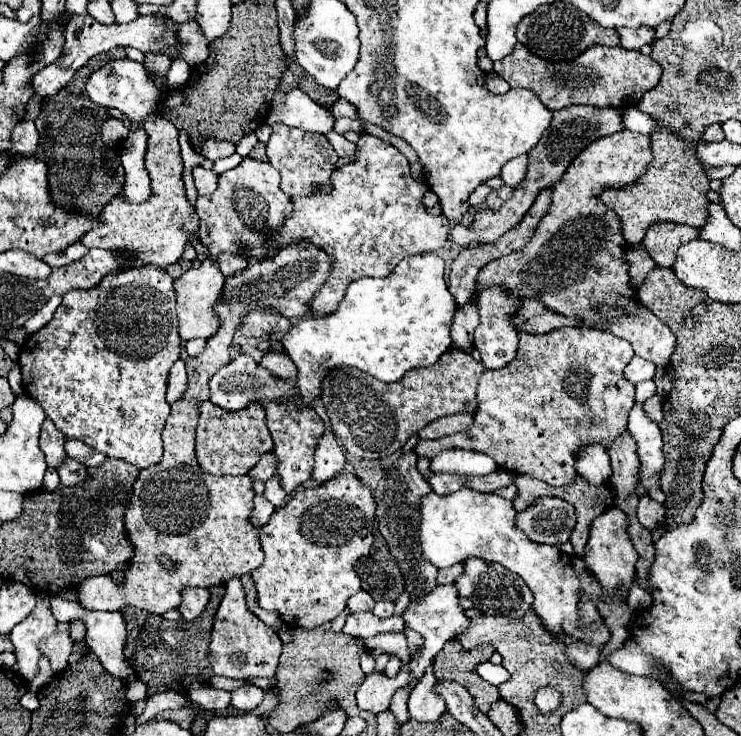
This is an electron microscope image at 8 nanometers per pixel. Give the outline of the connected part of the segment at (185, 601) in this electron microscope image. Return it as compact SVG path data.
M184 588L178 612L184 620L190 622L190 620L194 620L202 614L206 602L208 602L208 590L204 590L204 588Z

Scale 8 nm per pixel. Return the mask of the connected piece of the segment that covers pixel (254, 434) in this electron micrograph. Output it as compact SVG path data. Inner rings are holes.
M210 400L198 404L200 418L196 426L196 460L200 468L214 476L242 476L248 474L262 454L272 451L274 442L266 426L262 406L250 406L240 412L226 412Z

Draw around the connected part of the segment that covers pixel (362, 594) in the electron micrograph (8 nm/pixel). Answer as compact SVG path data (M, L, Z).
M360 590L360 592L356 592L354 596L350 596L348 598L348 610L350 612L360 612L360 610L370 610L372 606L374 606L374 600L372 600L372 596L366 592L366 590Z

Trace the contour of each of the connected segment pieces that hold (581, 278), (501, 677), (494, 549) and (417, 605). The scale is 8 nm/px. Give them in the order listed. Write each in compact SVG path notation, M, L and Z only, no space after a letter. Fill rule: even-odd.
M628 130L598 138L586 146L552 186L552 204L538 222L526 248L488 262L476 282L484 282L484 286L508 286L512 294L520 294L520 298L540 298L544 306L552 306L558 314L584 314L588 306L600 306L600 302L628 306L636 318L616 318L616 322L596 328L610 330L618 338L628 340L636 356L654 362L658 368L666 368L676 346L676 336L638 302L636 292L630 288L628 266L622 260L628 244L620 234L620 222L614 212L598 202L604 188L628 186L640 178L648 166L648 158L652 158L650 138Z
M482 662L477 666L478 676L492 686L500 686L502 682L510 680L510 672L502 665L492 664L492 662Z
M464 488L460 492L454 492L454 494L446 494L446 496L436 496L434 492L430 492L424 498L420 498L420 532L418 532L418 538L420 538L420 550L424 554L424 560L434 564L436 568L448 568L456 562L464 562L466 558L476 556L476 558L482 558L486 562L506 566L508 570L518 574L526 582L526 586L532 590L534 610L542 618L544 626L548 630L552 630L552 634L556 634L566 644L566 656L580 670L588 670L588 668L594 668L598 664L600 648L608 642L610 632L604 626L604 622L600 622L600 626L592 626L592 630L580 630L580 626L576 626L578 592L586 590L586 594L590 594L594 602L598 602L600 598L604 598L608 602L624 602L626 598L604 596L604 592L600 592L600 584L594 580L594 574L584 566L582 558L560 554L560 550L556 546L546 546L546 544L532 542L522 530L516 528L516 510L514 510L510 500L504 500L504 498L494 496L494 494L474 492L474 490L468 490L468 488Z
M448 584L448 586L442 586L442 588L434 588L432 594L426 594L422 600L412 600L408 604L408 608L404 610L402 618L406 622L406 628L416 630L416 632L420 632L424 636L424 644L422 644L420 652L414 658L410 658L410 662L408 662L410 680L408 680L406 688L412 690L422 680L422 676L426 674L426 668L434 662L434 658L442 650L442 646L448 640L456 638L456 634L460 634L460 630L466 630L470 620L464 616L464 610L460 610L460 606L458 606L458 596L456 596L454 584Z

